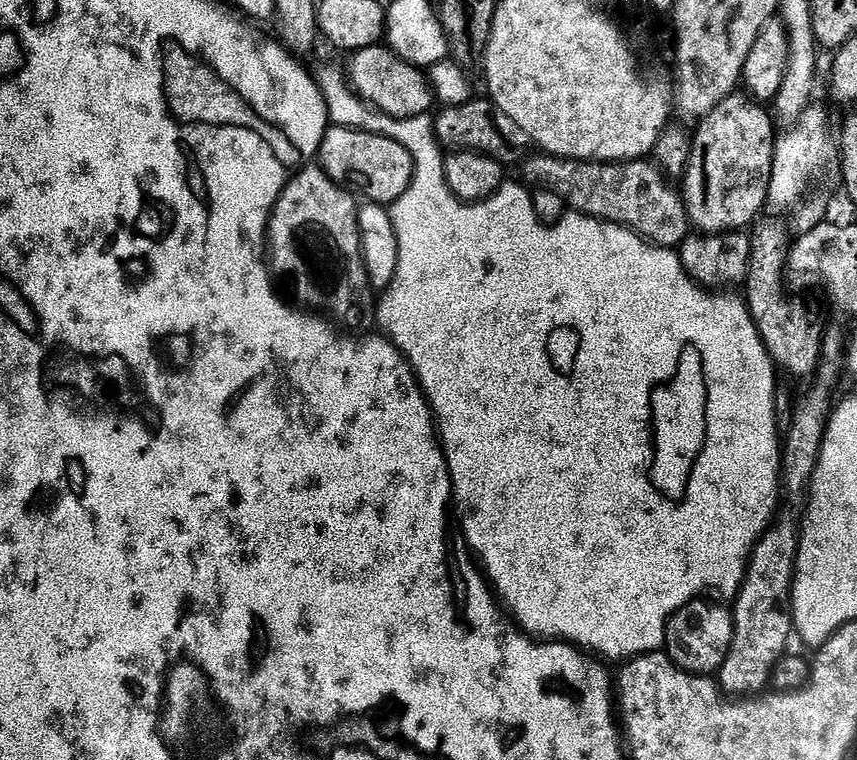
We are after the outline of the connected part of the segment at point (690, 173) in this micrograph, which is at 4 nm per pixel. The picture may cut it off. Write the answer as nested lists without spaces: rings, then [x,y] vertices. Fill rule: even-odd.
[[[736,92],[736,104],[728,104],[724,99],[710,115],[702,119],[696,134],[693,133],[691,158],[682,181],[682,197],[691,225],[705,235],[747,229],[767,207],[769,188],[764,188],[764,180],[760,180],[760,176],[764,176],[764,172],[773,172],[773,160],[768,160],[768,152],[760,152],[760,140],[756,140],[756,148],[748,148],[748,144],[752,144],[748,136],[760,136],[760,124],[748,132],[748,120],[752,120],[752,116],[756,116],[756,120],[767,120],[771,113],[750,96]]]

